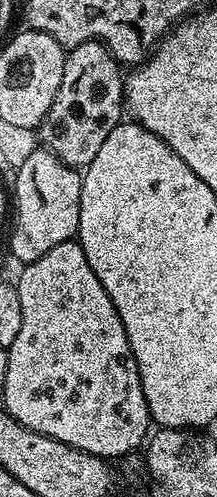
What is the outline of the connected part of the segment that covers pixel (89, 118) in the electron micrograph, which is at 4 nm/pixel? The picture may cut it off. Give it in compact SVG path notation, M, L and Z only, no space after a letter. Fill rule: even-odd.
M82 42L70 47L65 54L65 72L61 76L61 88L57 88L57 96L49 107L45 120L38 126L37 135L44 147L59 157L65 164L76 168L86 168L97 156L101 144L105 144L105 136L113 132L125 114L125 74L119 71L121 64L102 42Z

